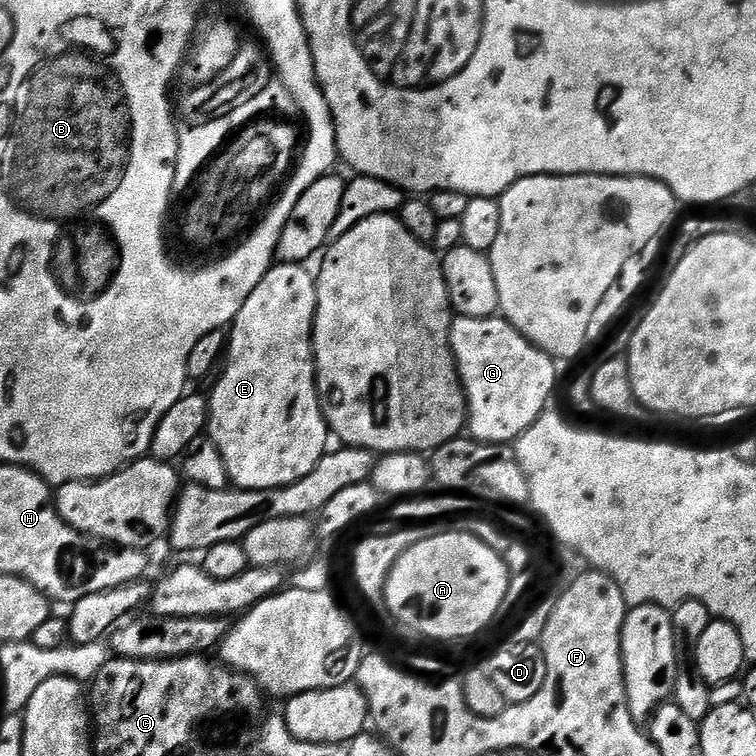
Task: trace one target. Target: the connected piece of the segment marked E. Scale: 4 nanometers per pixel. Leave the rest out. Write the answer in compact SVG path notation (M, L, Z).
M304 264L273 266L266 278L258 282L254 294L246 298L226 336L224 373L222 368L208 396L206 435L218 446L218 454L222 454L222 462L226 462L228 479L236 488L270 490L290 486L298 482L298 478L306 478L329 447L330 429L316 393L316 356L312 352L316 277L306 269Z

